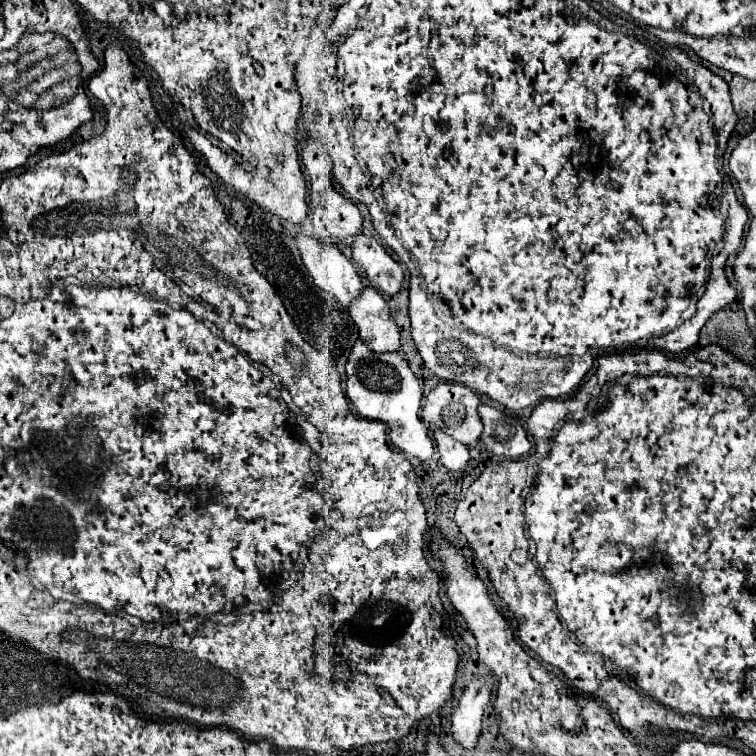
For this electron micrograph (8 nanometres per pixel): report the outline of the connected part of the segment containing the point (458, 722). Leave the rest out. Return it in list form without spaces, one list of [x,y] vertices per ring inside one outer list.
[[[473,677],[461,699],[459,705],[451,717],[451,737],[455,743],[459,743],[463,749],[471,751],[479,743],[481,735],[481,719],[483,719],[483,709],[491,701],[491,685],[487,681],[479,681]]]

